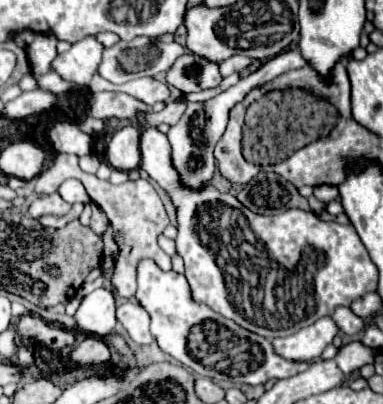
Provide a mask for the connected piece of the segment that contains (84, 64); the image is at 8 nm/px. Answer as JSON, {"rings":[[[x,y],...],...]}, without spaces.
{"rings":[[[86,36],[72,44],[72,48],[64,54],[58,54],[56,60],[52,62],[52,68],[70,82],[76,84],[88,84],[90,78],[96,72],[96,66],[100,64],[104,46],[94,38]]]}

